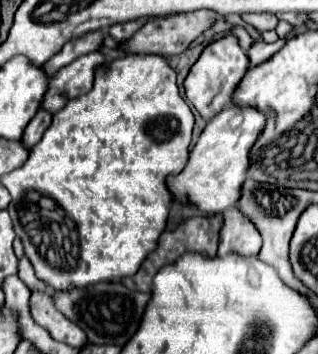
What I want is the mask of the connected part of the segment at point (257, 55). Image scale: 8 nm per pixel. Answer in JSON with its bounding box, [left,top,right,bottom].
[246,38,286,67]

